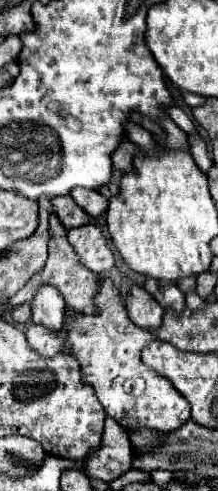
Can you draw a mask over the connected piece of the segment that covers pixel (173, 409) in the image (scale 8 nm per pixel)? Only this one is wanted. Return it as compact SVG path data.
M98 275L98 279L100 287L94 297L98 313L84 315L74 311L66 321L68 343L72 345L72 355L80 363L82 381L96 391L96 397L104 405L106 413L126 431L148 427L170 433L190 419L190 403L164 377L158 377L140 361L142 349L154 339L154 335L130 323L120 289L112 283L112 279L106 275Z

